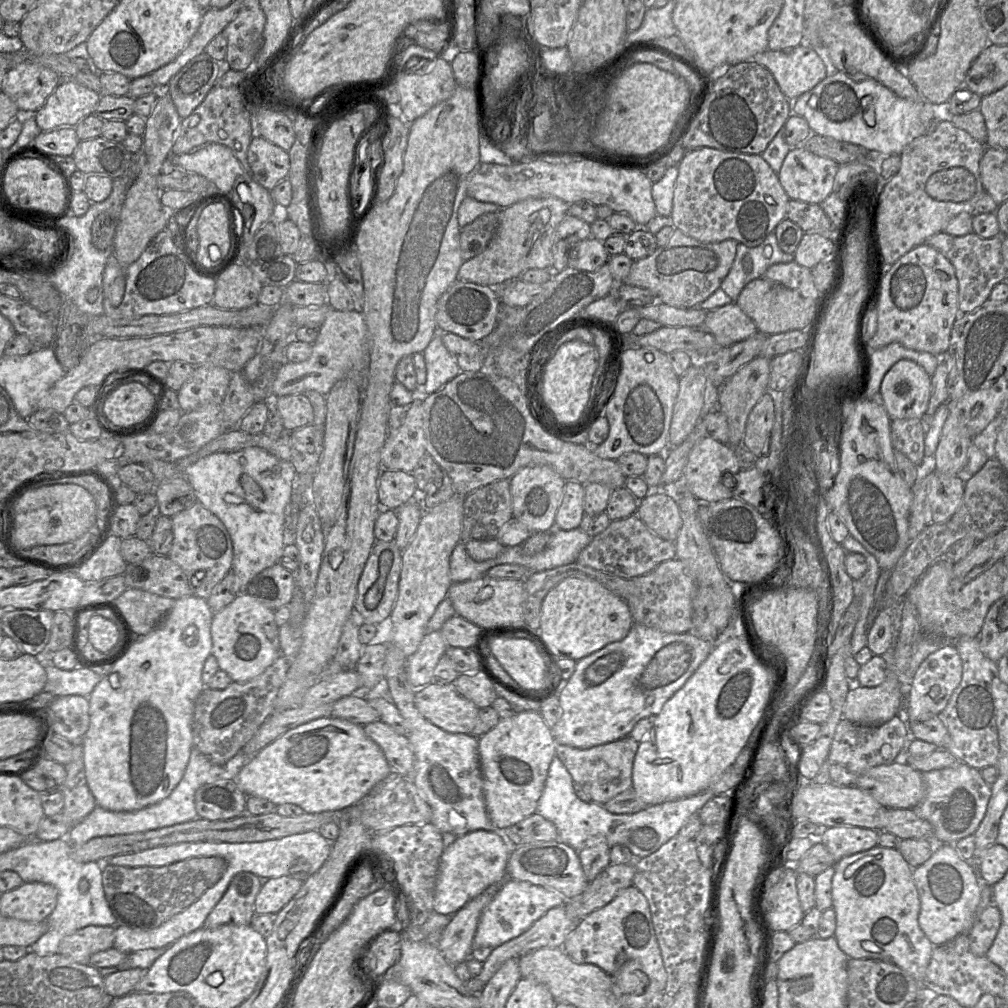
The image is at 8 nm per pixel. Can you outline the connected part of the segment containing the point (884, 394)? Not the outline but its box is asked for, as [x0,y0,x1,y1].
[879,360,931,419]

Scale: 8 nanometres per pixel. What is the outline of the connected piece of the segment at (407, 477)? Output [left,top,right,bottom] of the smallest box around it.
[378,469,417,510]

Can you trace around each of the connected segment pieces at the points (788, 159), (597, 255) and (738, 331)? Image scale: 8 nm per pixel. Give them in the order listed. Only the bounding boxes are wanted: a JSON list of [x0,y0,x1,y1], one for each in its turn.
[[778,146,839,204],[568,237,610,271],[700,302,758,347]]

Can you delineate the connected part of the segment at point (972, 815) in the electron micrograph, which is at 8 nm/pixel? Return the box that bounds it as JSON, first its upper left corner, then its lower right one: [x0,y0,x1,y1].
[913,762,991,844]

